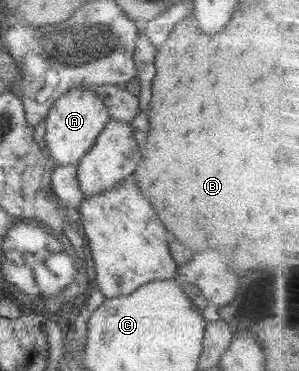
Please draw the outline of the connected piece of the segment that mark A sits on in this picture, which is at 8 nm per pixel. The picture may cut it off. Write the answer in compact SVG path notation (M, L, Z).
M98 86L93 87L72 87L58 97L54 104L50 107L46 120L45 140L50 155L56 159L56 166L78 165L79 160L94 146L96 138L100 136L100 132L106 126L106 123L111 119L108 107L104 103L104 99L94 91Z

